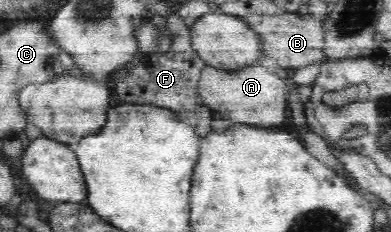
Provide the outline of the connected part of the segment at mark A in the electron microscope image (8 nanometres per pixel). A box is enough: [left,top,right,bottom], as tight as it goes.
[197,58,292,108]

